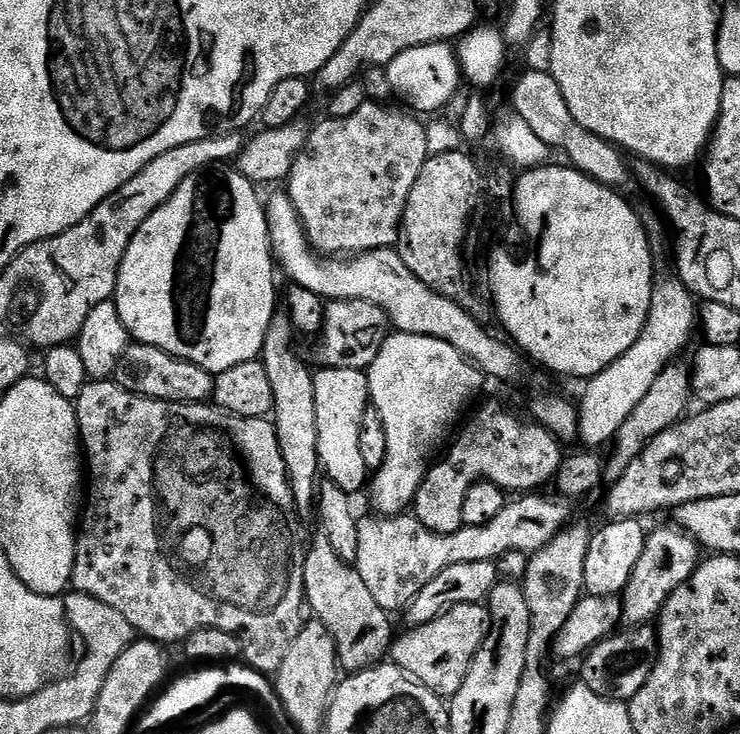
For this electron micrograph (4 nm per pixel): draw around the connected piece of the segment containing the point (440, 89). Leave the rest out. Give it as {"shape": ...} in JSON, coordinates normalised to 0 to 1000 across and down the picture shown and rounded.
{"shape":[[[601,56],[545,69],[528,82],[520,91],[520,98],[527,109],[531,129],[546,136],[550,140],[547,143],[565,155],[597,149],[612,134],[620,114],[624,114],[615,64]]]}

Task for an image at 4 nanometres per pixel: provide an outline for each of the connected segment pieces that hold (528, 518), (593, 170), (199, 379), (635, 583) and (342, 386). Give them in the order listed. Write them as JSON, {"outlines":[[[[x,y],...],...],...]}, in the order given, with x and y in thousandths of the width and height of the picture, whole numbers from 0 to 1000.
{"outlines":[[[[708,673],[701,678],[685,683],[678,700],[672,700],[666,708],[651,717],[635,717],[628,714],[614,728],[592,728],[586,722],[576,722],[570,711],[565,711],[561,700],[536,700],[507,706],[508,708],[488,707],[484,713],[484,760],[478,766],[484,782],[495,796],[497,804],[505,812],[511,826],[520,830],[526,837],[550,830],[551,822],[561,815],[581,793],[581,787],[592,787],[603,771],[614,771],[619,766],[651,766],[662,763],[674,764],[674,757],[686,757],[691,752],[709,752],[718,755],[738,744],[757,723],[769,713],[769,683],[762,678],[745,681],[735,673]]],[[[716,95],[708,99],[696,112],[689,136],[693,153],[708,162],[726,191],[753,208],[757,206],[768,210],[766,219],[772,228],[820,255],[838,256],[838,252],[851,245],[851,229],[847,229],[839,206],[831,198],[781,170],[745,97]]],[[[188,466],[174,467],[164,482],[154,505],[154,516],[170,531],[204,545],[236,550],[273,550],[286,538],[288,508],[255,490],[243,490],[214,471]]],[[[912,717],[886,719],[882,725],[880,721],[872,729],[868,756],[857,770],[857,782],[851,782],[851,793],[846,793],[841,808],[842,849],[849,853],[880,851],[891,841],[900,815],[930,793],[947,766],[949,748],[930,725]]],[[[432,501],[423,511],[424,559],[430,561],[430,624],[436,647],[472,673],[493,669],[500,640],[485,612],[484,586],[489,586],[489,564],[500,554],[497,510],[492,504]]]]}

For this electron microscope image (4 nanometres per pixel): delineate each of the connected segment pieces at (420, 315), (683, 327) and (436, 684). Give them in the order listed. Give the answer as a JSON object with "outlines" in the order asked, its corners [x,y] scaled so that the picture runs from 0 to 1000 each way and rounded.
{"outlines":[[[[373,260],[378,262],[370,263],[364,272],[362,268],[359,272],[362,326],[368,330],[368,346],[372,358],[377,364],[378,360],[384,364],[384,371],[391,376],[389,381],[393,386],[412,391],[414,395],[423,396],[424,401],[436,405],[443,411],[451,409],[488,409],[489,411],[500,411],[505,417],[515,420],[524,429],[526,443],[535,452],[592,460],[597,466],[614,471],[614,477],[619,477],[619,482],[624,482],[628,490],[634,490],[642,501],[649,503],[655,514],[665,516],[666,512],[670,518],[697,518],[707,510],[709,492],[691,467],[686,467],[684,463],[682,466],[674,463],[670,458],[664,458],[642,436],[645,432],[639,426],[631,425],[615,409],[609,409],[586,395],[581,395],[581,390],[576,390],[576,384],[565,384],[565,379],[559,379],[559,373],[554,373],[549,357],[543,357],[541,347],[530,338],[512,338],[504,343],[476,346],[469,351],[439,351],[419,331],[416,317],[411,315],[408,302],[403,297],[403,286],[397,286],[397,275],[392,275],[388,260]]],[[[908,376],[895,383],[891,380],[882,388],[878,425],[862,466],[857,466],[857,471],[831,489],[819,504],[791,519],[786,542],[781,545],[782,601],[791,609],[809,610],[816,602],[831,598],[841,575],[868,548],[884,515],[909,492],[909,484],[923,474],[939,444],[941,411],[930,392]]],[[[653,822],[620,823],[586,841],[581,847],[565,850],[534,868],[527,884],[528,903],[536,905],[557,925],[564,926],[596,951],[619,946],[630,918],[659,862],[659,831]]]]}

